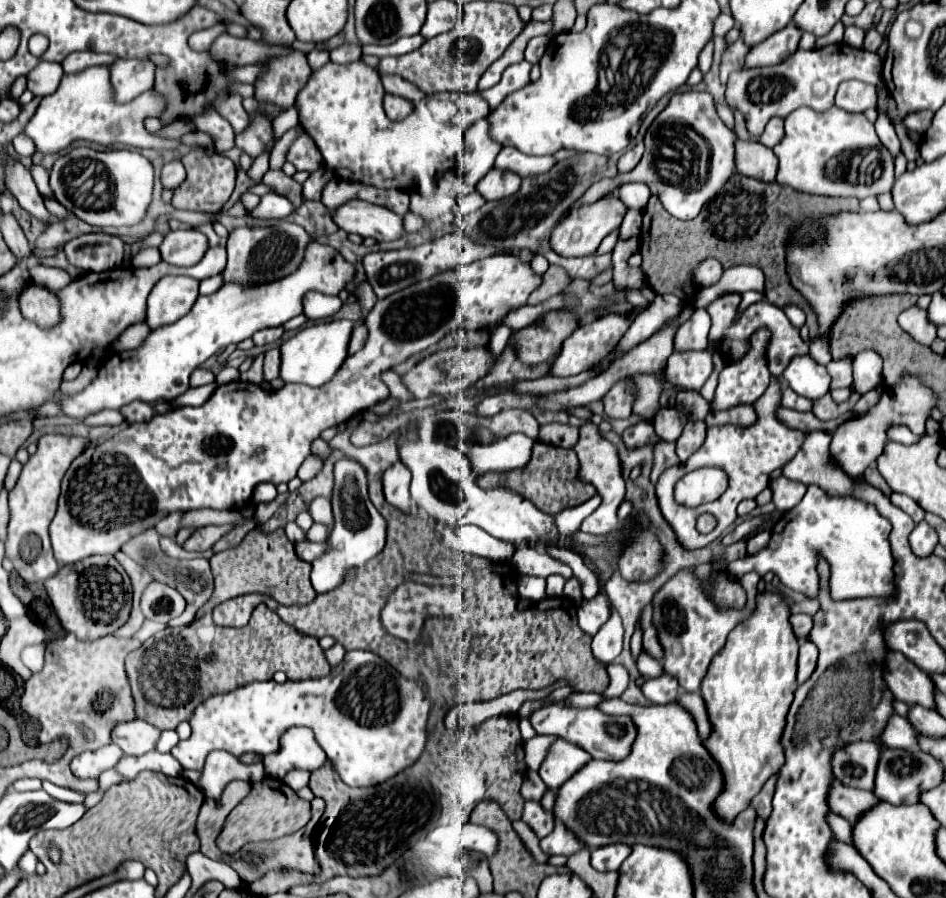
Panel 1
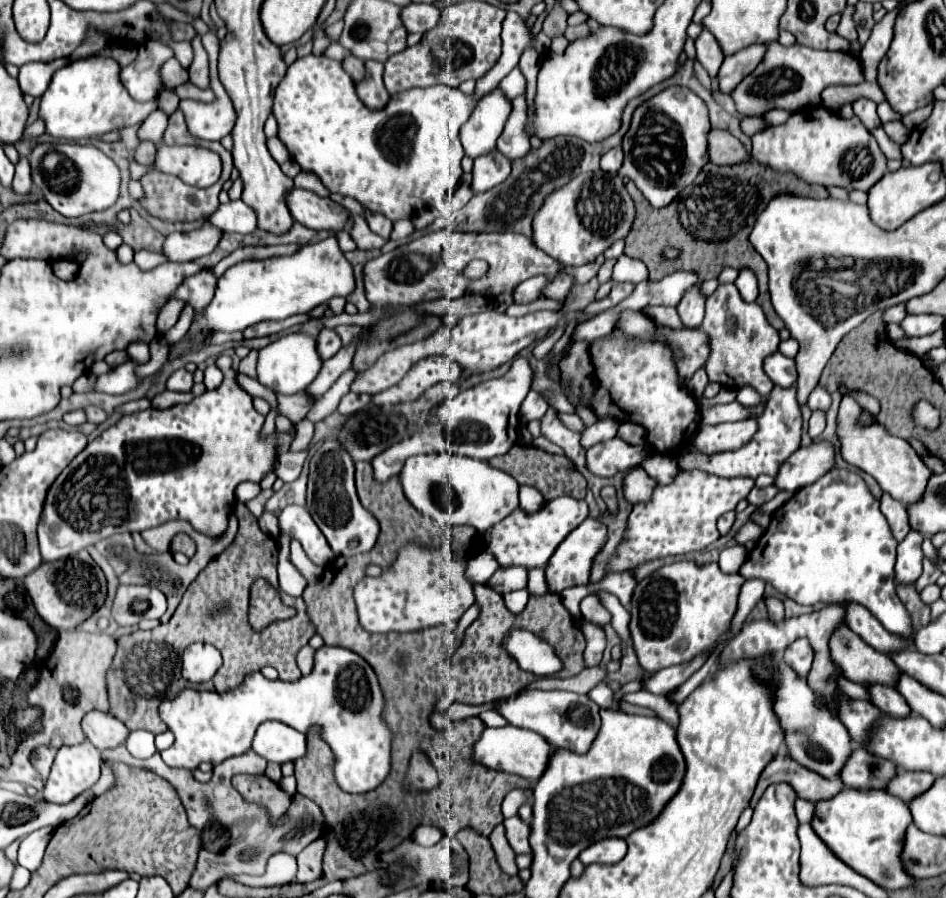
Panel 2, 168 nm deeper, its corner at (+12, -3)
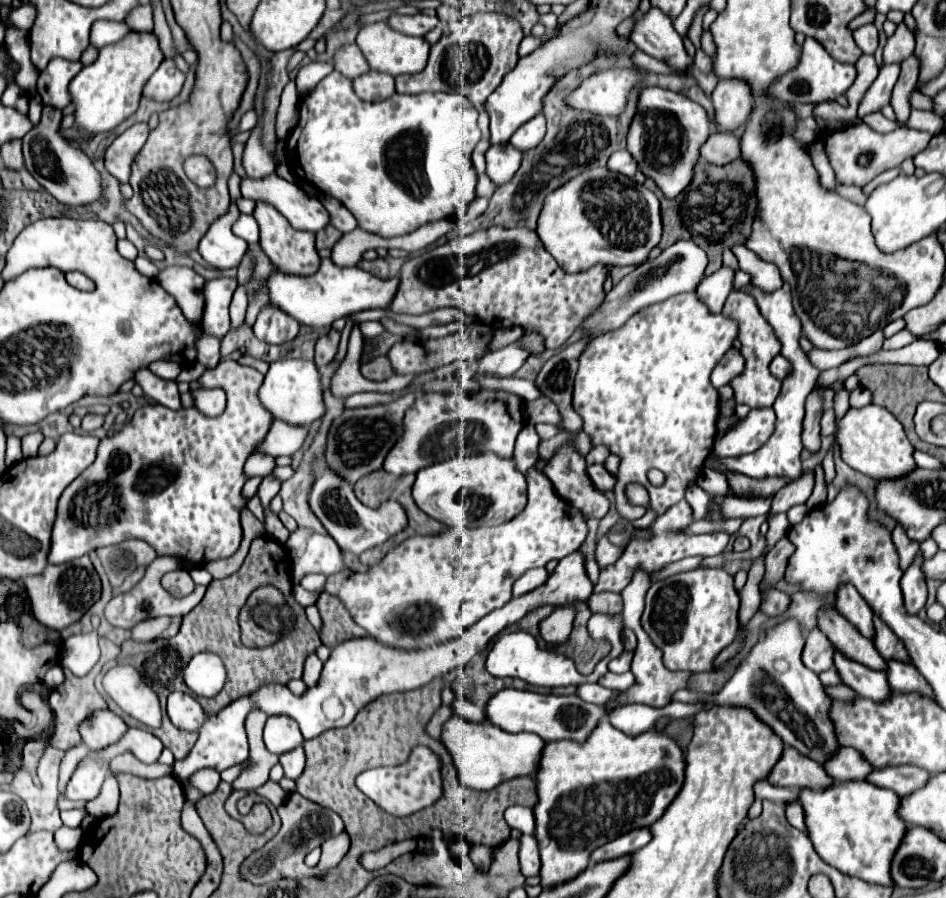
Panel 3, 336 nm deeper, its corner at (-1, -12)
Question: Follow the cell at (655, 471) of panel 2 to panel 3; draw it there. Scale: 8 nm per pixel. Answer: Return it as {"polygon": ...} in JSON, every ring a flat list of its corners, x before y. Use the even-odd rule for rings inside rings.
{"polygon":[[692,484,692,486,686,490,686,500,688,500,688,504,692,506,694,520,706,520,706,518,708,518,708,514,710,514,710,506,708,506,710,496,708,496,698,484]]}

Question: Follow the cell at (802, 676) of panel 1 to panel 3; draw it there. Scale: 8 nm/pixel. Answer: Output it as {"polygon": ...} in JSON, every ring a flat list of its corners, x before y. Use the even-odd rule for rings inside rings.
{"polygon":[[812,628,806,636,806,646,802,652,802,662,816,674,828,670,834,666,834,646,830,644,830,640,818,630]]}

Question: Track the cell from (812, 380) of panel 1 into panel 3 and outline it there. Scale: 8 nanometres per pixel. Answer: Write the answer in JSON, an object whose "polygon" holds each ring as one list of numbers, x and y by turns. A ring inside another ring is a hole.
{"polygon":[[776,356,774,360,772,360,772,364,770,364,770,372,778,378,778,380,782,380,782,376,786,376,786,372,790,370,790,362,784,358,784,356]]}

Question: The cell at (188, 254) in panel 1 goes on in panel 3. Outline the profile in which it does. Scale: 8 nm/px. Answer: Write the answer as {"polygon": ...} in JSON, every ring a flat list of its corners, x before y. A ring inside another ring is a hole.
{"polygon":[[232,200,230,210,224,216,220,216,200,240,198,252,208,264,220,270,238,268,238,264,242,262,248,250,248,244,242,238,234,236,234,232,230,230,234,220,238,220,238,216,240,216,240,210,236,206,236,200]]}

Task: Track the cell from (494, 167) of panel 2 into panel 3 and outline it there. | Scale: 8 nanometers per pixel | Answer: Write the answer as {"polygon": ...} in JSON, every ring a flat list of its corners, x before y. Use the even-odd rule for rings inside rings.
{"polygon":[[512,144,490,146,486,152,486,174,496,186,502,186,506,180,510,180,510,176,514,176,520,162,522,152]]}

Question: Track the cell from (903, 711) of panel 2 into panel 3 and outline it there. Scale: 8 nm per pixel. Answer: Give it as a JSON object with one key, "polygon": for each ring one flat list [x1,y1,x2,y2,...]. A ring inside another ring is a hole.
{"polygon":[[834,650,834,668,842,684,852,688,858,696,870,698,874,702,882,702,890,694,890,686,886,684,884,672,872,670,860,662,854,662,838,650]]}

